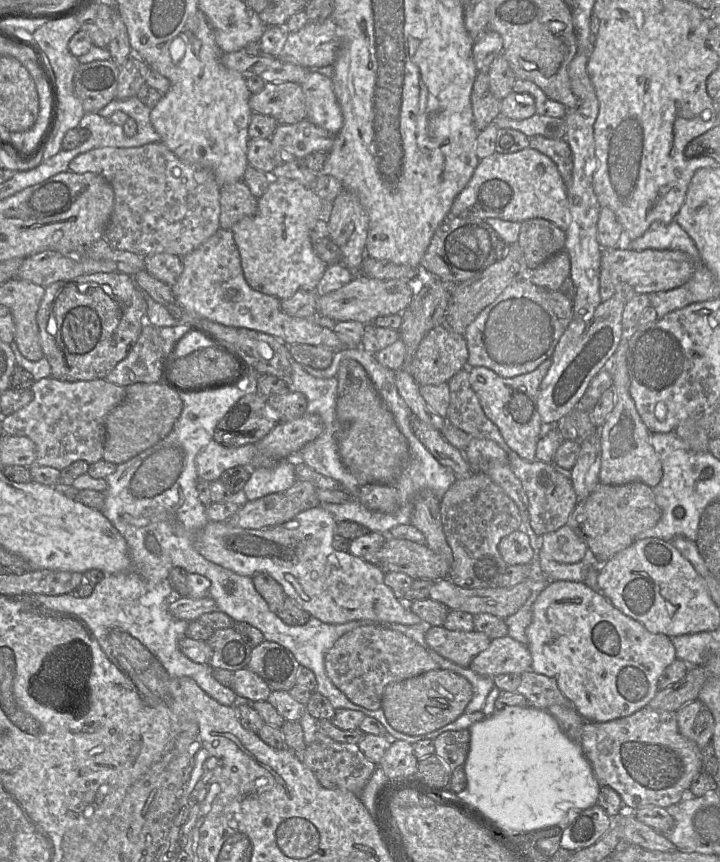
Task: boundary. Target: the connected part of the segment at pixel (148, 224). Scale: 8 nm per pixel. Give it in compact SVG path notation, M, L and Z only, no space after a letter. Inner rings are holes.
M161 141L132 148L92 149L72 159L69 170L78 174L91 172L101 175L112 185L114 206L103 238L117 250L141 257L168 253L182 258L220 229L220 185L212 172L181 161Z

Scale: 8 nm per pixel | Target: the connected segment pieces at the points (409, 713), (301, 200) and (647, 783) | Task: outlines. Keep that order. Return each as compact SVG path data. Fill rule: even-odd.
M439 668L398 682L389 683L383 692L381 708L389 724L398 732L418 736L436 731L455 721L465 713L465 708L473 697L472 684L462 675Z
M271 179L265 193L257 199L256 214L241 219L231 228L244 277L252 289L279 300L291 298L298 291L316 291L327 264L314 251L310 231L319 218L324 218L325 205L313 189L297 180Z
M649 706L630 716L607 722L585 721L580 747L600 786L610 786L616 790L626 805L626 811L635 811L649 804L667 808L680 802L688 795L694 778L703 771L702 749L679 732L677 712L656 710Z

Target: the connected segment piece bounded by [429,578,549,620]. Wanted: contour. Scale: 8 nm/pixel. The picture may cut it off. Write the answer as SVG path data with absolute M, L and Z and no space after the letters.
M443 578L433 582L430 589L429 598L446 605L449 610L459 610L472 615L487 613L503 620L515 614L528 600L532 592L545 588L548 583L545 578L542 581L526 579L513 587L494 587L494 588L462 588L455 585L449 578Z

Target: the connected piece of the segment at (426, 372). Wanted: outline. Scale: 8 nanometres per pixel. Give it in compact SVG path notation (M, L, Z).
M444 322L422 339L411 363L411 375L421 385L447 383L468 363L467 341Z

